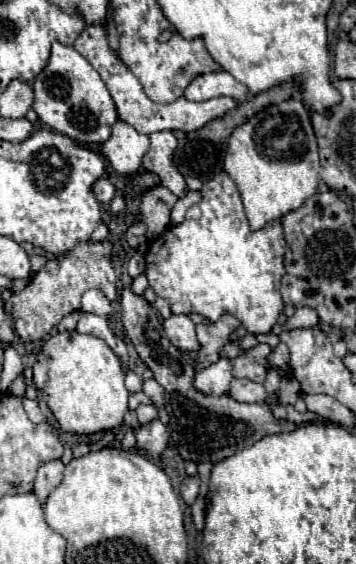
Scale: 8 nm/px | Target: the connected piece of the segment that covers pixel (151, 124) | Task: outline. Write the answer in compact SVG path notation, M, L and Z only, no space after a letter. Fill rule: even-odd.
M88 26L84 28L84 32L78 36L78 40L74 42L74 48L98 70L98 74L102 76L114 104L116 110L120 114L120 118L124 118L124 122L128 122L130 126L134 126L140 134L152 134L152 132L162 132L162 130L184 130L184 132L192 132L202 128L204 124L208 124L214 118L224 116L226 112L234 110L238 106L238 102L234 98L212 98L212 100L204 100L204 102L190 102L186 98L178 98L172 104L156 104L152 102L144 90L142 84L138 82L138 78L118 60L116 52L108 46L108 36L106 36L106 26Z

